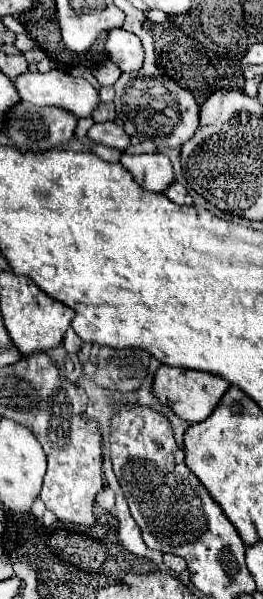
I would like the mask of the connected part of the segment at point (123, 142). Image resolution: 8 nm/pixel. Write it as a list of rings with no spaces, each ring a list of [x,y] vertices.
[[[103,122],[103,124],[93,124],[87,132],[87,138],[95,144],[103,144],[103,146],[111,146],[117,150],[125,150],[129,146],[129,136],[125,134],[125,130],[117,124],[117,122]]]

